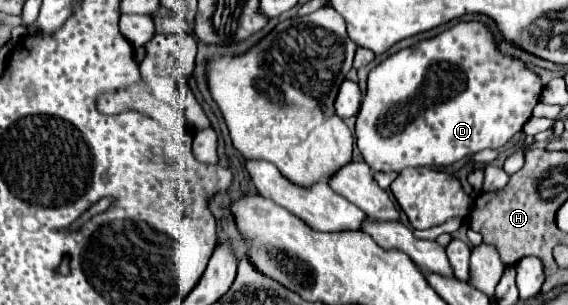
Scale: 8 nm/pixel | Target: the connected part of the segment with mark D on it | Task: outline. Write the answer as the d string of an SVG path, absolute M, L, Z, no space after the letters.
M460 22L456 24L454 28L438 34L436 38L430 38L430 40L424 40L412 48L406 48L406 50L400 50L392 56L388 56L382 64L378 64L370 76L368 76L368 92L362 100L362 108L358 112L358 120L356 120L356 144L362 152L362 158L364 162L370 164L372 170L376 172L400 172L404 168L416 168L416 166L432 166L432 168L440 168L440 166L450 166L466 156L472 156L484 148L502 148L516 132L522 130L522 126L526 124L526 120L532 116L532 108L538 104L538 98L542 94L542 84L540 84L540 78L530 72L524 62L516 60L516 58L510 58L510 56L504 56L496 44L494 44L494 38L492 38L492 32L488 30L486 24L482 22Z

